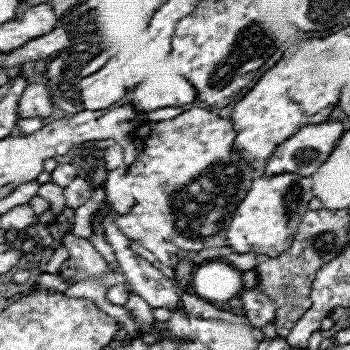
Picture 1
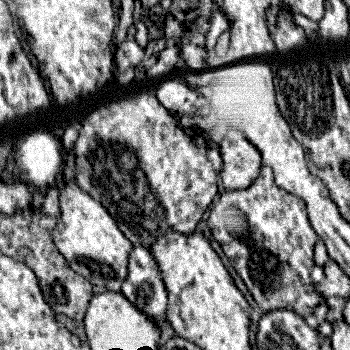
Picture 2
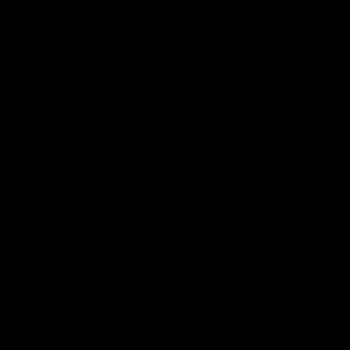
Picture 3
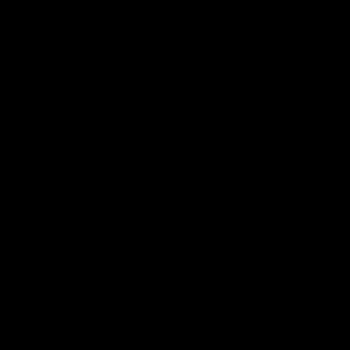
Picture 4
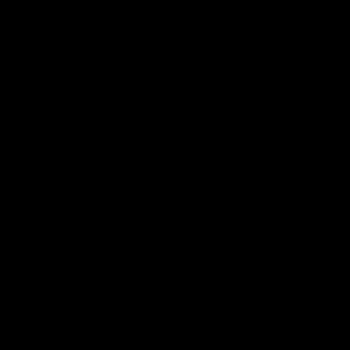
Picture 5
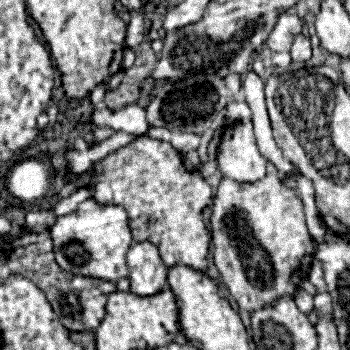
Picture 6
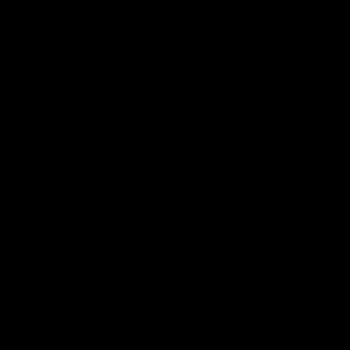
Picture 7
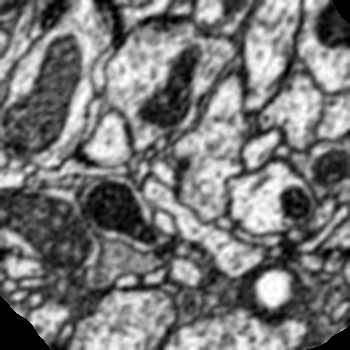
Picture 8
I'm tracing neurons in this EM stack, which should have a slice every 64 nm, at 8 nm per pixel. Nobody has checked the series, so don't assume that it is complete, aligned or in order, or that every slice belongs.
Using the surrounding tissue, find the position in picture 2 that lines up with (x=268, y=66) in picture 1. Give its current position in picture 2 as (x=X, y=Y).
(x=238, y=278)

